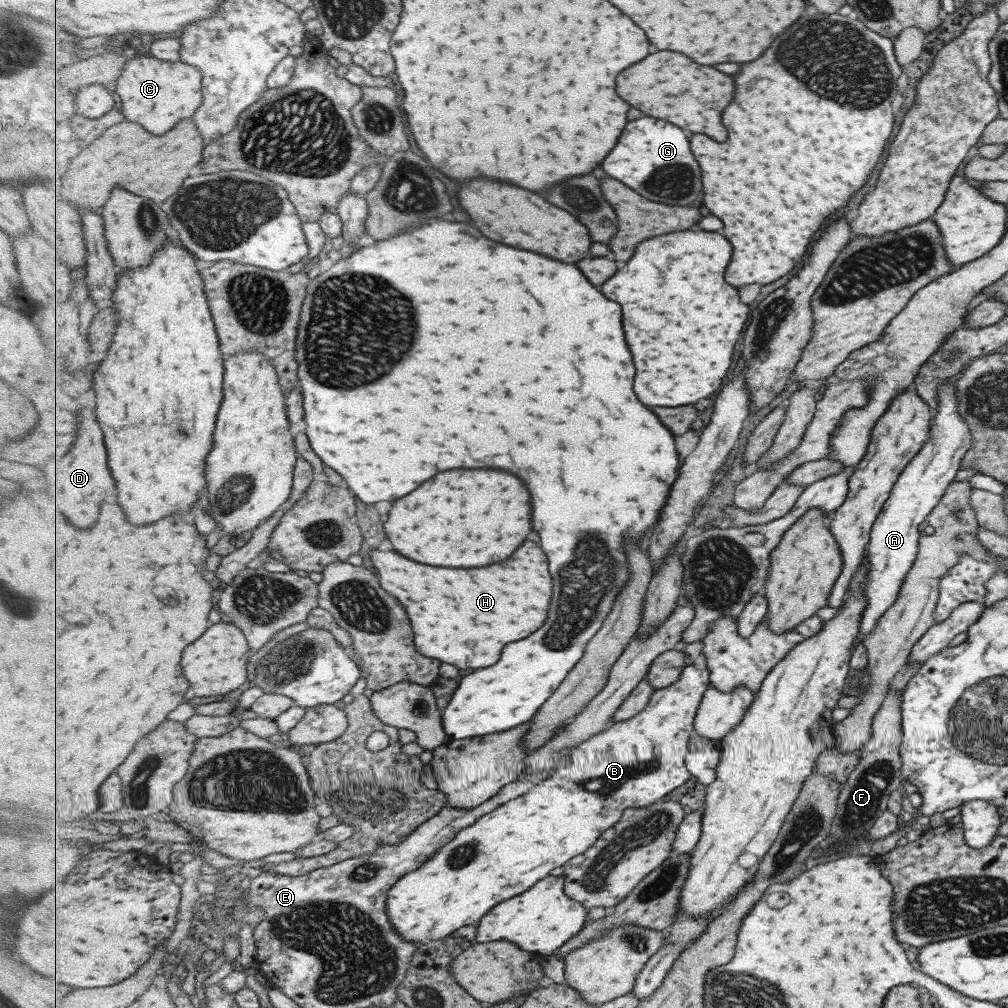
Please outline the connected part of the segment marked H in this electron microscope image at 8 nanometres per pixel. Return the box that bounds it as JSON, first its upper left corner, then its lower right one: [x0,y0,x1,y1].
[370,542,553,670]

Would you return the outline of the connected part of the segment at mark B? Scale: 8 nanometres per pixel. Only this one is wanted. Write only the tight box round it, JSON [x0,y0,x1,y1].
[388,666,712,943]

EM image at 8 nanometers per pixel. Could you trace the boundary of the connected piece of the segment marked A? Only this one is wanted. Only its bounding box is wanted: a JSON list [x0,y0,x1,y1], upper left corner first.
[854,378,971,646]

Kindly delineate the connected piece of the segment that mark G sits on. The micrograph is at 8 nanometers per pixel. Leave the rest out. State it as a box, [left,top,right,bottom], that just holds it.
[603,116,703,206]

